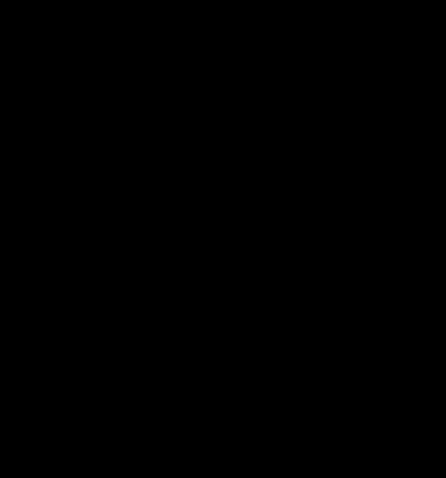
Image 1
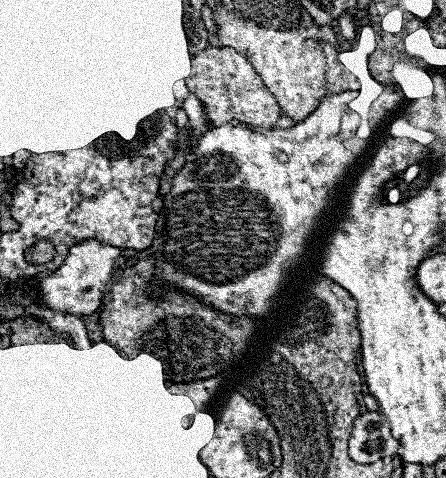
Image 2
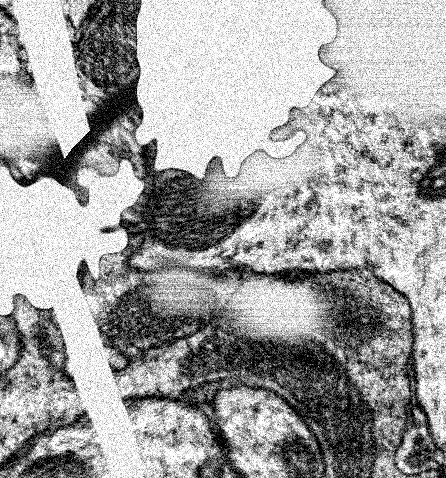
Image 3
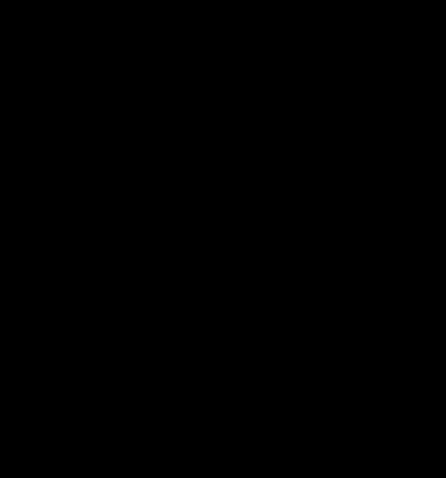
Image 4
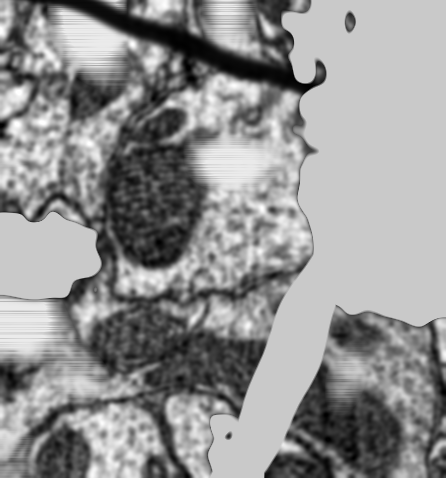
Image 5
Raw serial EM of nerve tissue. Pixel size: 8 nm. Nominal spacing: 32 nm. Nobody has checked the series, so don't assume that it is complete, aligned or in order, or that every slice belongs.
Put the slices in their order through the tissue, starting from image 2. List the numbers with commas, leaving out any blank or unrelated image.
2, 3, 5

